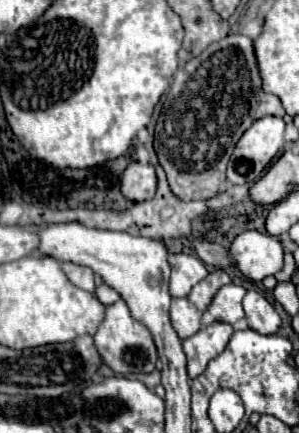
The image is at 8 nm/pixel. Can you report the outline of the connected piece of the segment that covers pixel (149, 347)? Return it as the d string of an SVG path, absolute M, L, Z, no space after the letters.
M117 301L107 307L107 317L95 333L95 345L97 345L97 351L103 357L105 365L109 365L115 373L121 373L121 375L151 373L159 359L157 347L155 347L155 341L153 341L149 329L141 321L133 319L125 301Z

